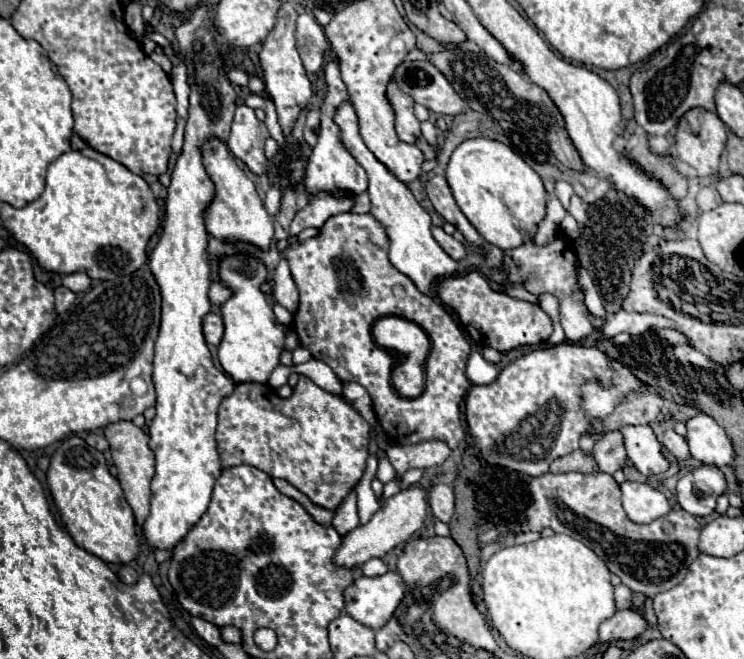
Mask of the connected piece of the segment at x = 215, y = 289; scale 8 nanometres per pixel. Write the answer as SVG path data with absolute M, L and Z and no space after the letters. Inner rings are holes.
M213 283L211 289L209 289L209 299L213 303L219 303L219 305L223 305L231 295L233 295L233 289L229 289L229 287L221 285L221 283Z

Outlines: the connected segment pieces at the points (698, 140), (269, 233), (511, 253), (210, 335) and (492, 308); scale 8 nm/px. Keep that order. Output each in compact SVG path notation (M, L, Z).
M691 109L685 113L685 117L677 125L677 157L679 161L687 163L697 177L711 177L717 173L719 163L721 163L721 153L725 149L727 141L727 129L723 121L717 117L717 113L705 111L705 109Z
M211 139L203 147L203 163L205 169L215 183L215 199L207 209L207 231L219 241L225 243L251 243L261 251L269 251L273 243L273 219L267 215L255 185L247 179L247 175L239 169L235 159L231 157L225 143Z
M557 233L555 241L551 241L545 247L535 247L533 241L523 243L517 249L505 251L503 271L509 277L511 285L523 287L533 295L539 293L553 293L559 297L559 311L561 311L561 325L565 329L565 335L571 343L581 343L587 339L595 329L587 319L587 307L583 303L583 291L577 285L577 273L575 273L575 251L571 247L571 241L565 239L563 233Z
M207 313L205 319L203 319L203 335L205 335L205 341L209 345L219 345L221 343L221 337L223 337L223 319L221 315L217 313Z
M471 271L465 277L457 275L443 279L437 287L437 297L459 313L459 319L465 325L467 333L481 347L493 347L505 353L523 345L543 343L553 333L553 321L539 305L509 297L507 293L493 291L487 279L481 277L477 271Z

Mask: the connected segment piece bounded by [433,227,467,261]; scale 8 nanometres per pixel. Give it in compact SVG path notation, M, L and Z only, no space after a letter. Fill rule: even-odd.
M433 227L433 237L435 237L437 243L443 247L443 251L445 251L449 257L453 257L455 261L463 261L463 259L467 257L467 247L465 247L461 241L453 239L451 235L447 235L441 227Z

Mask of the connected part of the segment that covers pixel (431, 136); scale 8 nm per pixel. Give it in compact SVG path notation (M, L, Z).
M423 121L423 123L421 123L421 131L423 131L423 137L425 137L425 141L427 141L431 147L434 147L435 152L438 154L439 146L437 142L437 127L433 125L431 121Z

